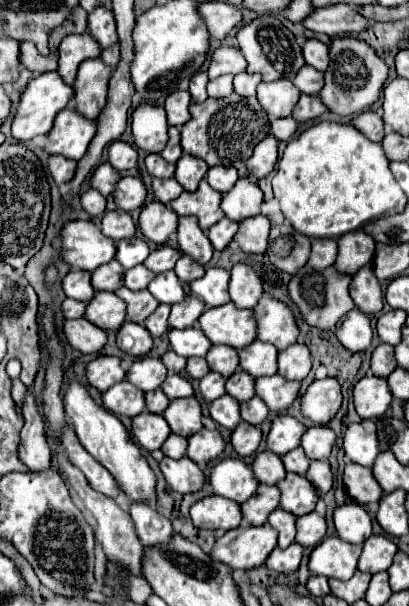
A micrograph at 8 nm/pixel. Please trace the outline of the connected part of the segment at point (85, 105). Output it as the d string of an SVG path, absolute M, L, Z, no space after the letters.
M88 59L80 63L76 73L74 89L74 109L80 111L86 119L96 119L106 103L106 89L112 69L106 67L100 59Z

